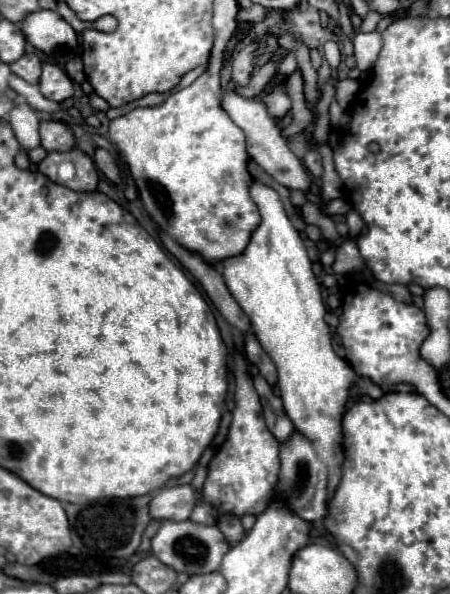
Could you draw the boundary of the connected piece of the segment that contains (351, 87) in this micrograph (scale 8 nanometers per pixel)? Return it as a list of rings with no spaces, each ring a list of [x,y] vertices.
[[[345,78],[345,80],[339,80],[339,82],[335,84],[335,90],[337,90],[337,92],[335,92],[335,98],[337,98],[339,106],[347,110],[347,108],[351,106],[357,90],[359,90],[359,82]]]

